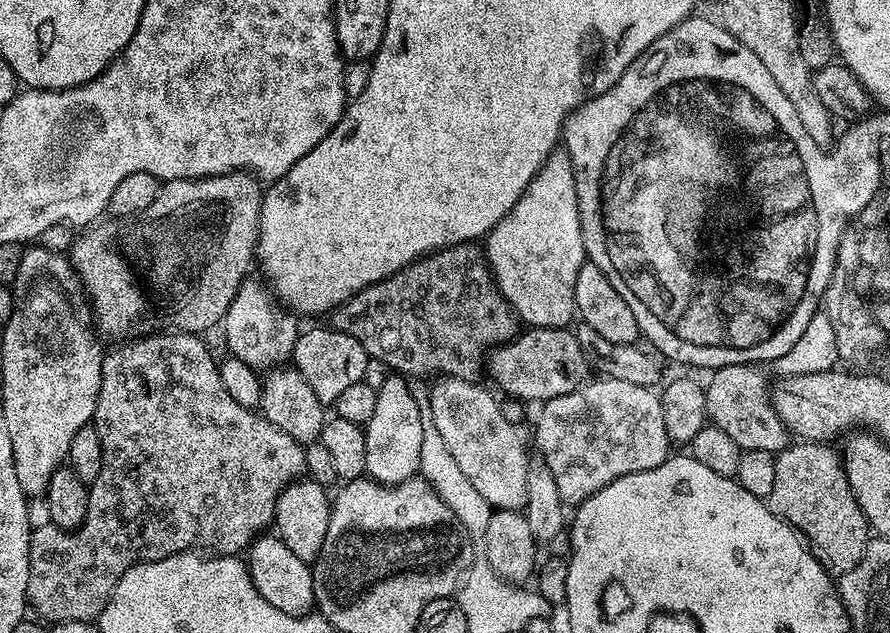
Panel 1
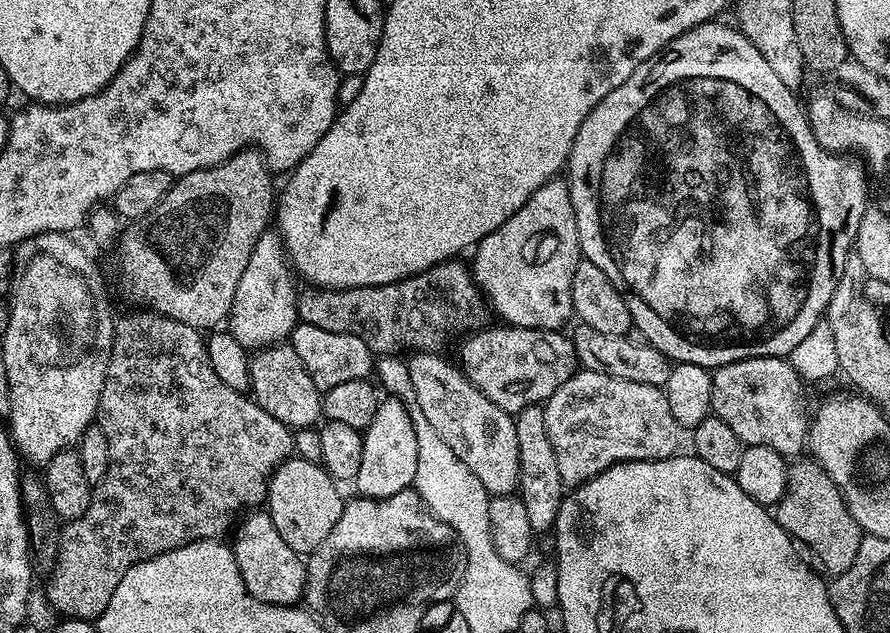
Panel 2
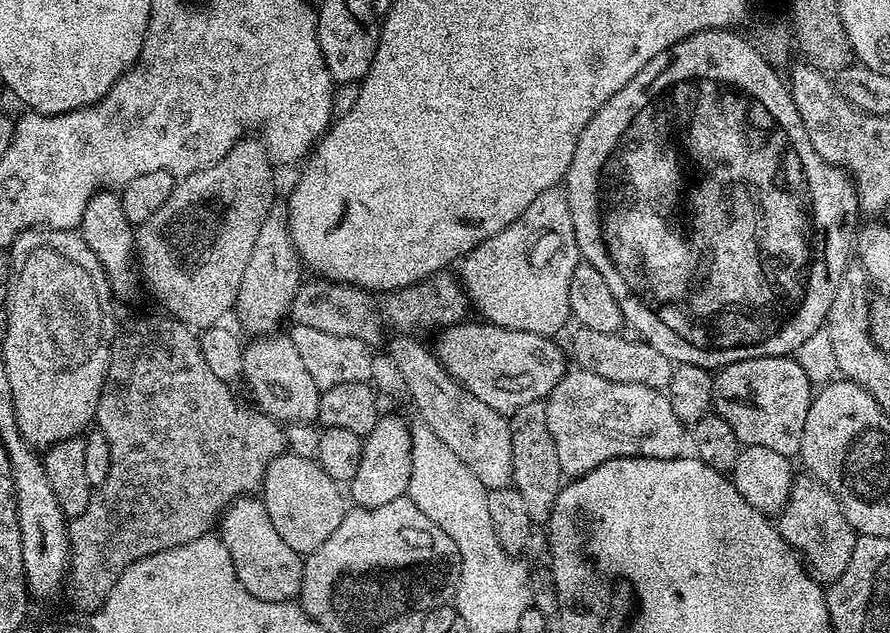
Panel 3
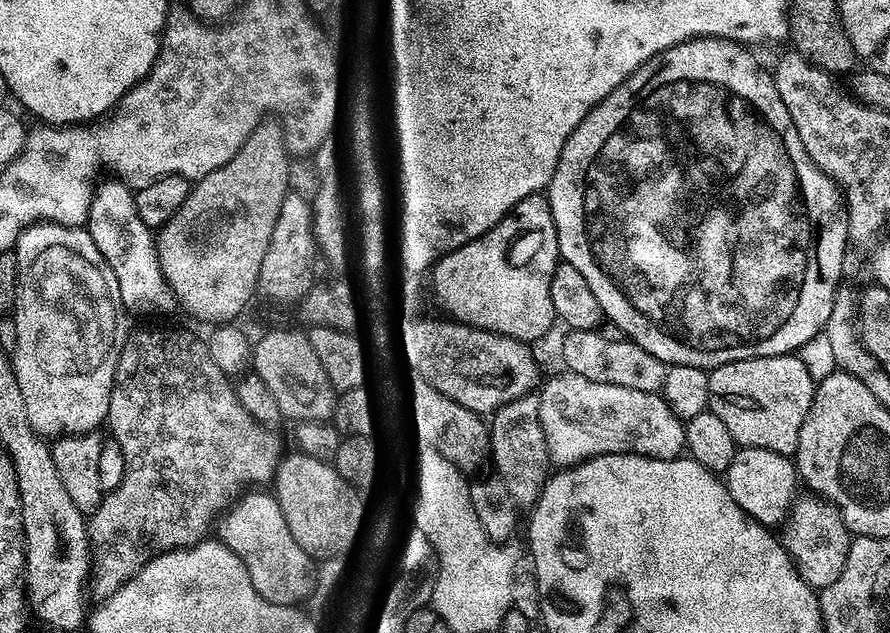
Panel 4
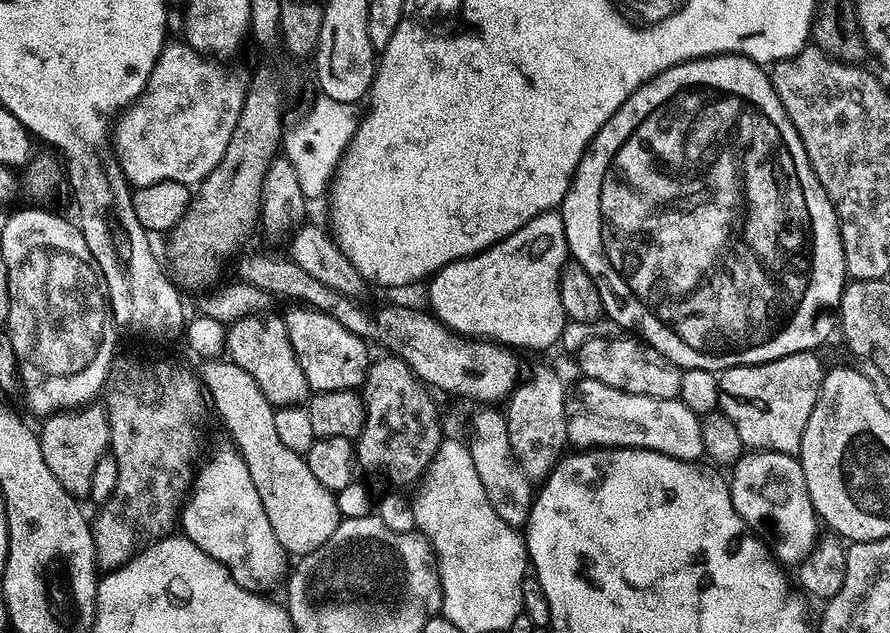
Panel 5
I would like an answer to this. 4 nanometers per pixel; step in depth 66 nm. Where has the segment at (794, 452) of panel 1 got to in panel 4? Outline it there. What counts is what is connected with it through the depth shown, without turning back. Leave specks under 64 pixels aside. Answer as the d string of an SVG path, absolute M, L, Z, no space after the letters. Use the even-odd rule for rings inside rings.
M811 498L812 500L799 499L794 506L794 520L796 522L788 532L788 537L783 537L782 543L788 549L789 556L796 563L798 574L803 580L817 590L838 582L838 576L846 566L846 554L850 554L850 546L853 535L848 531L846 522L842 522L840 512L832 504L823 498Z

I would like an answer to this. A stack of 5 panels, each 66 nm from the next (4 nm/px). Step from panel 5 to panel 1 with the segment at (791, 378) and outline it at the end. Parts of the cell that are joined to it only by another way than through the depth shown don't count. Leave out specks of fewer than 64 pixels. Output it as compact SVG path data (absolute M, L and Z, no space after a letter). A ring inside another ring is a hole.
M731 364L715 369L706 381L706 410L710 423L724 431L741 450L781 452L790 443L788 428L778 418L770 399L770 380L755 364Z

